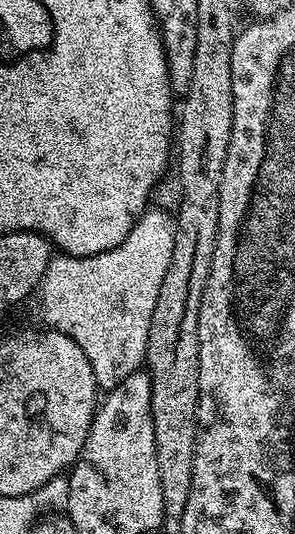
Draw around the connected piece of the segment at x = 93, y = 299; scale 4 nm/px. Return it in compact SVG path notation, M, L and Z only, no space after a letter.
M148 209L133 225L129 237L121 241L113 249L105 253L97 253L89 257L56 254L49 261L42 281L37 288L39 295L39 311L48 328L69 335L77 345L81 345L81 353L89 357L89 365L93 365L93 377L104 392L112 391L125 377L140 370L147 357L149 341L149 325L153 321L153 309L157 305L157 293L161 293L161 281L169 269L169 261L173 257L175 244L176 220L167 211Z

